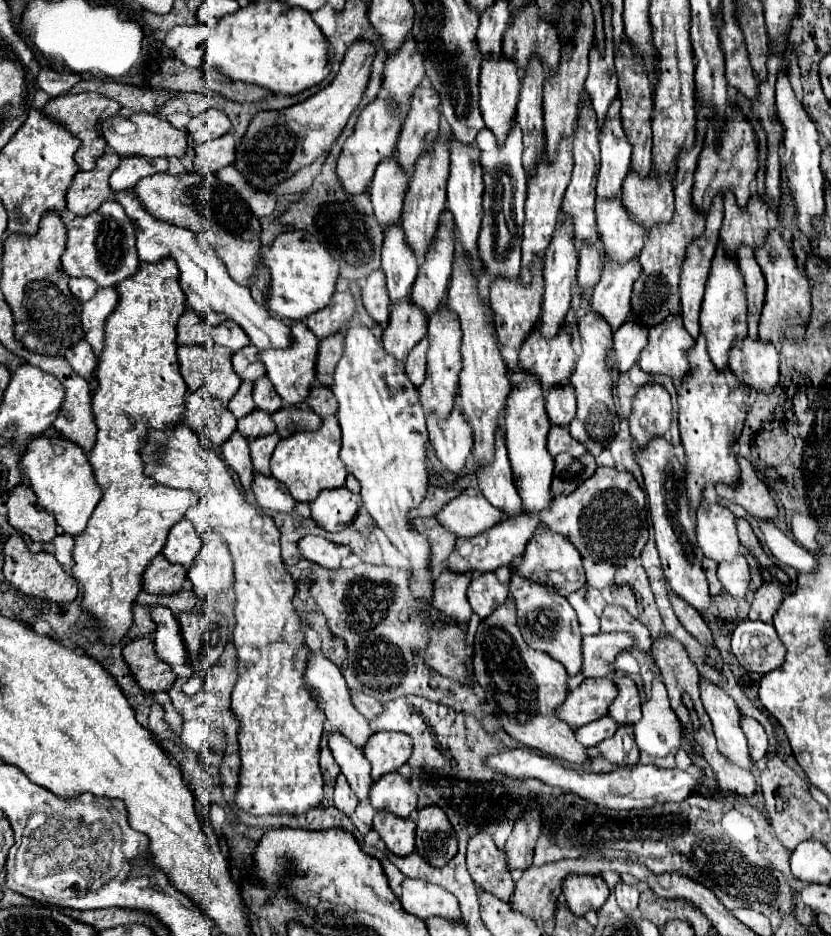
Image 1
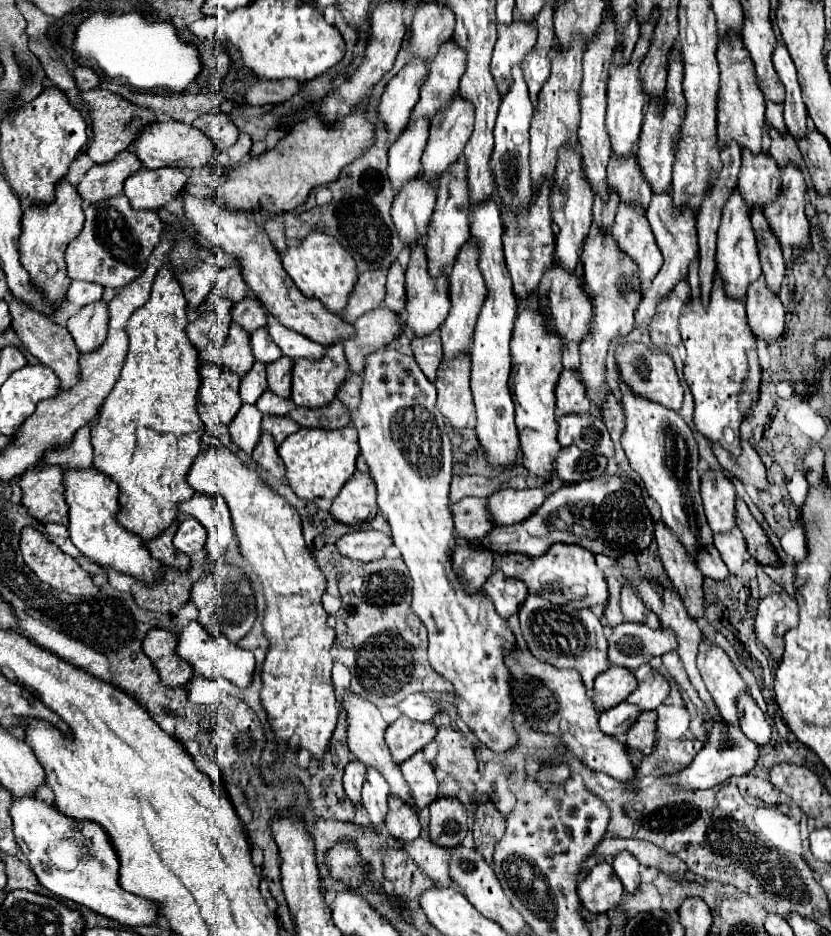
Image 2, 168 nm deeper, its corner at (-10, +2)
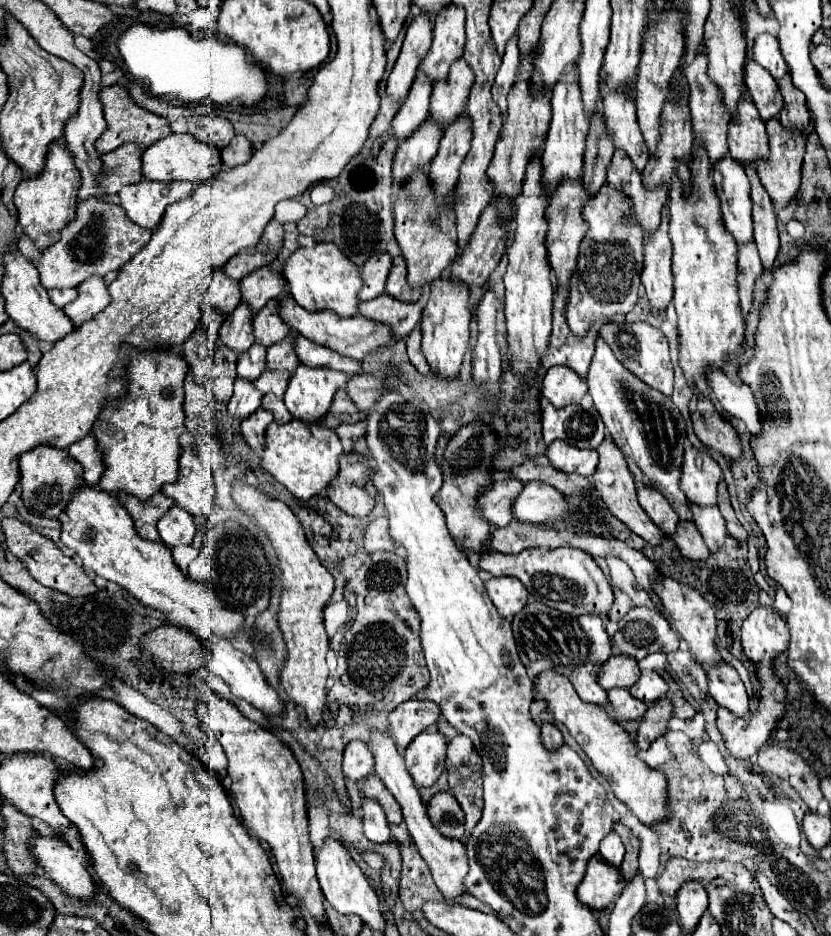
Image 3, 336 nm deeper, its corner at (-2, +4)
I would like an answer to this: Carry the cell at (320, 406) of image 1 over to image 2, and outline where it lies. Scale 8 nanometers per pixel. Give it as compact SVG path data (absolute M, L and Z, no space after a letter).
M354 374L354 376L348 376L346 382L336 392L336 398L340 398L340 402L350 412L354 412L358 408L358 402L360 402L360 386L362 386L362 378L360 378L360 374Z

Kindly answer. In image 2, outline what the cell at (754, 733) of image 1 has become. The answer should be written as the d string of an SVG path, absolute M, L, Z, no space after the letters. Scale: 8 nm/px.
M750 694L738 696L738 712L740 712L740 728L742 732L758 746L766 746L770 742L772 730L764 716L764 712L758 708L758 704L750 698Z

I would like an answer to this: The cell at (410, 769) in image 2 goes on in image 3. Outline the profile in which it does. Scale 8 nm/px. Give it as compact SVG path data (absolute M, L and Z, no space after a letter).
M438 730L422 732L404 750L406 768L418 788L432 786L444 772L448 742Z

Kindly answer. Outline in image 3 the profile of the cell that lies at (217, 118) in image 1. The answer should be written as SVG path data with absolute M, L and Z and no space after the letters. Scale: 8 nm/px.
M192 116L188 118L188 132L214 148L226 148L234 136L234 128L226 118L220 116Z

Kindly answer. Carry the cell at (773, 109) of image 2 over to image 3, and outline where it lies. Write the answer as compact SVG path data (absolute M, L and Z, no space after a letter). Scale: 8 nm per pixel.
M772 118L766 122L766 132L770 138L770 154L766 160L760 160L758 166L758 176L768 190L772 202L782 208L788 200L794 198L798 186L800 186L800 168L802 168L802 156L806 150L806 136L804 132L794 132L790 128L784 128L778 118Z

